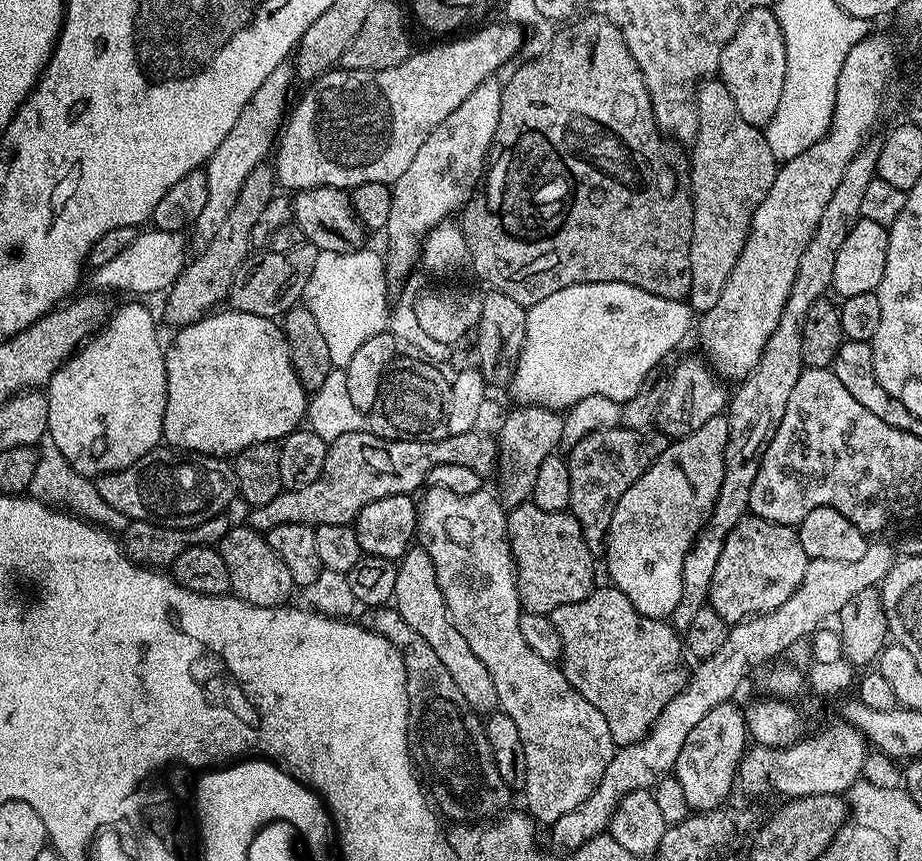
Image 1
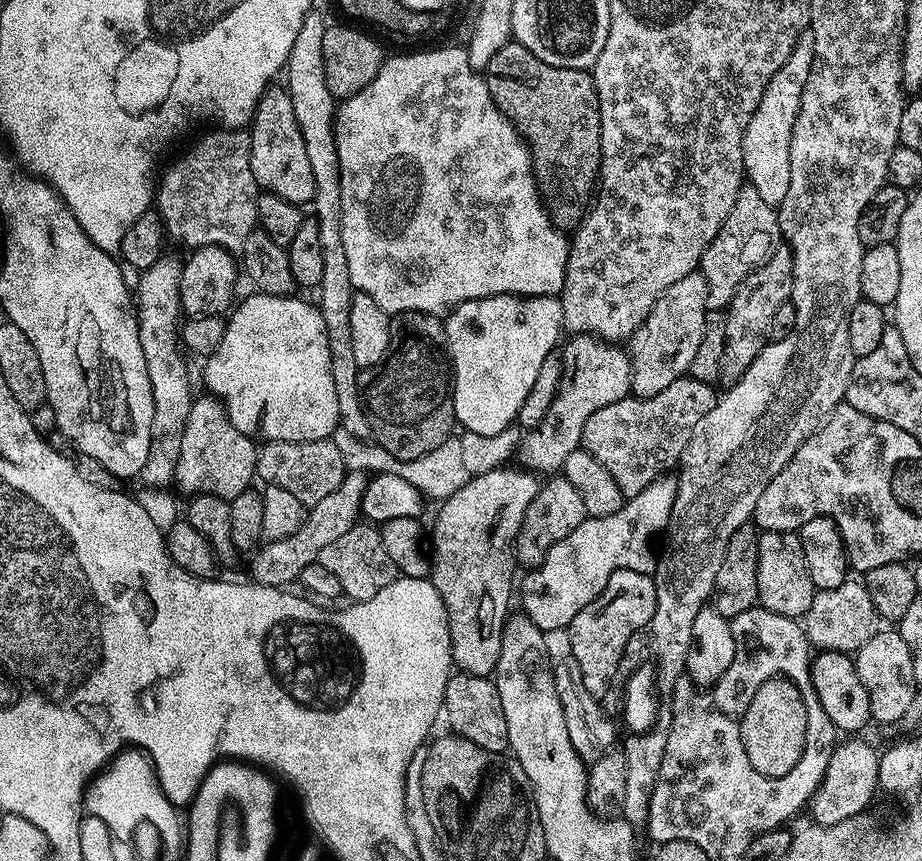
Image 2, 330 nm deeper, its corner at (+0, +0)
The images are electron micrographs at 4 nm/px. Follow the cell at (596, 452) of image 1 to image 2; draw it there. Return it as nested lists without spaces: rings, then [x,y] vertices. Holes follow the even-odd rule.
[[[681,378],[653,396],[641,398],[632,394],[626,400],[610,402],[610,406],[602,406],[602,410],[594,410],[594,414],[590,414],[584,427],[582,447],[591,456],[598,458],[598,462],[602,462],[606,470],[610,470],[614,482],[618,482],[618,488],[622,490],[625,498],[642,494],[642,490],[660,479],[662,474],[671,473],[679,465],[694,426],[698,426],[698,422],[702,422],[702,418],[706,418],[706,414],[710,414],[710,410],[716,405],[718,396],[717,393],[712,393],[712,390],[712,384]]]

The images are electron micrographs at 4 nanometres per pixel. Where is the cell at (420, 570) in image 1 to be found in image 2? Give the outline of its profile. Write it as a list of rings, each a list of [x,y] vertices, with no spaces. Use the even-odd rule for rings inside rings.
[[[499,466],[489,473],[471,477],[461,489],[442,500],[432,528],[430,524],[430,579],[438,594],[442,594],[442,602],[446,606],[452,663],[459,671],[475,676],[491,677],[498,666],[498,658],[502,654],[504,621],[510,615],[508,603],[511,600],[513,603],[514,600],[512,575],[518,572],[516,539],[520,533],[522,518],[526,518],[526,506],[534,502],[534,494],[538,494],[542,486],[537,473],[520,466],[515,467]]]

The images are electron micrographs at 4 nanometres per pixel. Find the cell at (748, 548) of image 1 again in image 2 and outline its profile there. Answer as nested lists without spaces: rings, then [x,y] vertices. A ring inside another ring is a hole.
[[[760,532],[758,541],[758,601],[765,612],[795,618],[808,615],[817,589],[806,566],[806,554],[796,532]]]

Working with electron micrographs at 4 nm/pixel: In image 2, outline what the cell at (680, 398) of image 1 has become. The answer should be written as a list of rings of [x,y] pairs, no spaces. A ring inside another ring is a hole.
[[[781,246],[774,250],[774,254],[769,258],[769,260],[762,266],[758,266],[753,270],[750,275],[744,277],[744,281],[741,282],[739,286],[736,287],[736,293],[732,295],[732,301],[728,303],[726,309],[726,315],[724,316],[724,329],[726,330],[726,342],[724,343],[724,357],[720,360],[720,370],[723,379],[728,379],[728,382],[735,382],[739,380],[740,376],[744,371],[748,369],[749,366],[754,362],[754,358],[758,358],[760,351],[765,348],[768,343],[770,343],[770,324],[773,321],[774,314],[781,309],[782,304],[791,301],[792,298],[792,287],[794,286],[794,258],[792,257],[792,249],[787,246]]]

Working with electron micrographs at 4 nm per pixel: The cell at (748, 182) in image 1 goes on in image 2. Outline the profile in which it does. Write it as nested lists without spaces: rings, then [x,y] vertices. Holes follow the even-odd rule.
[[[751,186],[741,187],[726,222],[700,259],[699,271],[708,284],[709,309],[727,309],[732,295],[736,293],[736,287],[744,281],[744,277],[765,264],[781,244],[780,217],[777,209],[766,203],[762,194],[758,194],[758,190]]]

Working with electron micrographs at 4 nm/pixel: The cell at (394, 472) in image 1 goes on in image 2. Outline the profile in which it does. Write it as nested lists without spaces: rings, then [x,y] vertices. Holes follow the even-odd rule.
[[[576,334],[571,339],[562,348],[564,373],[556,397],[550,402],[550,410],[546,410],[546,418],[542,418],[537,428],[531,429],[520,444],[519,463],[529,472],[559,473],[566,458],[581,447],[590,414],[602,410],[602,406],[610,406],[610,402],[628,399],[632,392],[632,357],[625,349],[624,352],[620,349],[623,347],[591,334]]]

